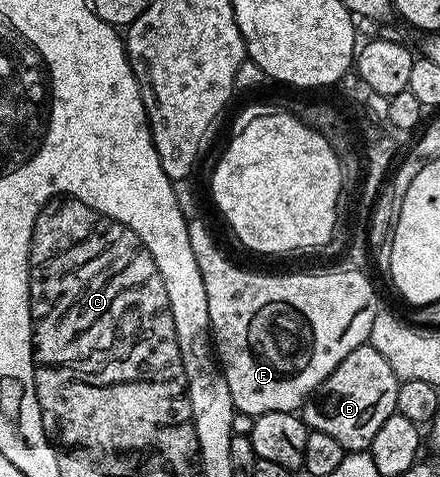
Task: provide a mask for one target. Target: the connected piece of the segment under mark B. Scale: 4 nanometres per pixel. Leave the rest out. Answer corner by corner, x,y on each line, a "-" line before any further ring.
368,343
357,347
357,351
349,351
349,355
345,355
345,359
341,359
341,363
335,368
333,375
329,375
329,379
325,379
323,388
318,390
313,403
303,406
301,416
307,422
308,430
333,435
333,439
337,439
337,443
341,443
343,450
367,451
370,450
373,435
377,435
381,423
385,423
385,419
389,419
389,415
396,413
397,391
400,384
399,376
393,371
393,367
389,367
389,363
385,363
385,357

